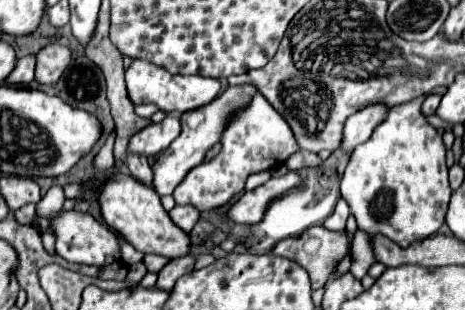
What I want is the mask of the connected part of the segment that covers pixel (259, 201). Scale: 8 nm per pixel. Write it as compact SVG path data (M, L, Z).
M294 171L282 177L272 177L268 183L256 187L254 191L244 191L240 199L228 209L228 219L232 223L258 223L272 199L284 195L298 185L300 177Z

